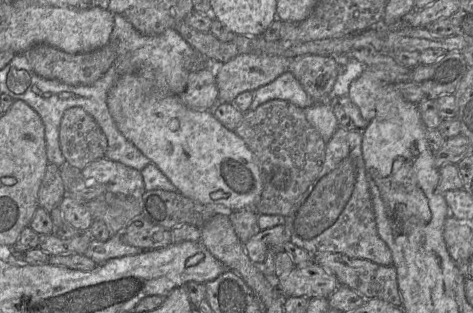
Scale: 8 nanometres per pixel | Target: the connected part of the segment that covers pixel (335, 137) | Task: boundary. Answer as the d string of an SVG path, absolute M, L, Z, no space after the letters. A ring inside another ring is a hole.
M338 128L325 145L321 169L307 190L298 198L283 224L290 235L290 242L303 248L311 256L321 252L341 253L350 258L367 259L383 266L392 266L392 253L377 231L372 198L362 157L362 133Z

